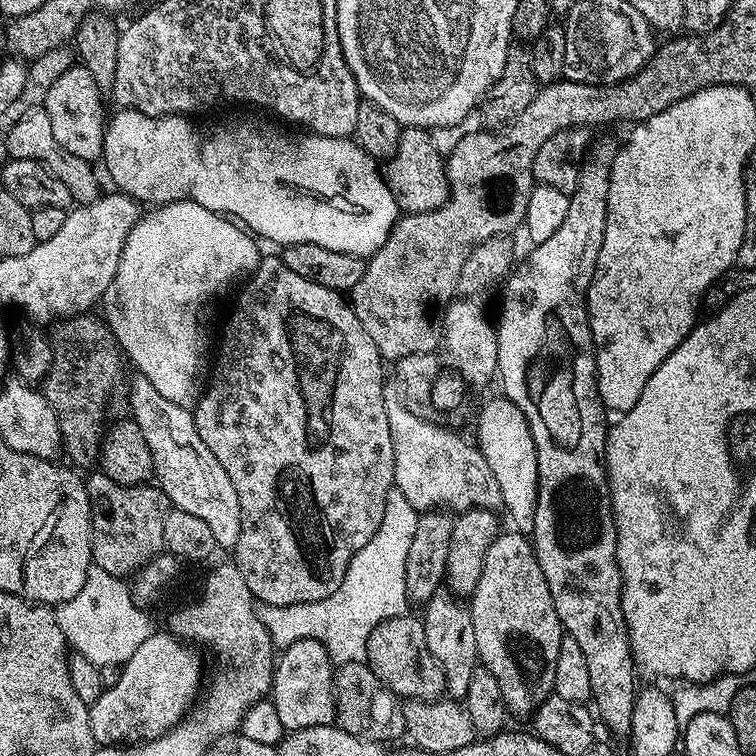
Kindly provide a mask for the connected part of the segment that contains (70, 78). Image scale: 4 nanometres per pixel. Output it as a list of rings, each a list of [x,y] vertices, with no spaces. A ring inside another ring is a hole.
[[[73,66],[66,70],[66,74],[62,74],[62,78],[58,78],[58,82],[54,82],[54,86],[50,86],[50,94],[46,94],[42,105],[50,118],[50,130],[54,134],[54,142],[58,142],[62,150],[89,162],[99,161],[104,150],[106,112],[104,116],[104,102],[100,96],[102,96],[102,90],[90,78],[90,70],[82,66]]]

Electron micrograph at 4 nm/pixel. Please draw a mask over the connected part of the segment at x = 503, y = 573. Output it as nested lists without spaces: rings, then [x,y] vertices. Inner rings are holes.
[[[504,530],[494,538],[494,542],[490,542],[490,550],[486,550],[486,559],[482,562],[482,578],[478,578],[478,586],[470,597],[470,611],[474,622],[474,646],[476,647],[477,661],[491,674],[492,681],[498,686],[498,690],[504,699],[505,709],[511,715],[513,712],[516,716],[531,717],[536,709],[542,706],[542,702],[546,702],[549,696],[553,695],[554,666],[558,662],[558,646],[566,633],[560,624],[558,614],[554,610],[554,602],[550,598],[550,586],[546,586],[546,574],[542,574],[542,566],[538,566],[536,551],[532,549],[532,541],[527,535],[515,530]]]

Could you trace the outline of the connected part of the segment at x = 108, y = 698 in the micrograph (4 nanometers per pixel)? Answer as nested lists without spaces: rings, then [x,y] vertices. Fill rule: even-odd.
[[[153,631],[152,636],[146,638],[146,642],[142,642],[142,646],[138,646],[138,650],[134,650],[131,658],[121,667],[121,680],[115,683],[113,689],[101,691],[100,697],[88,709],[90,730],[97,745],[135,746],[141,742],[157,740],[159,736],[167,736],[172,728],[191,713],[197,703],[201,691],[199,654],[195,647],[167,631]]]

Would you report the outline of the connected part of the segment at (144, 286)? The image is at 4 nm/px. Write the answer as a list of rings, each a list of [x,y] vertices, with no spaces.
[[[174,200],[171,204],[153,207],[145,211],[130,230],[122,258],[118,258],[116,277],[104,292],[102,319],[120,345],[121,353],[136,363],[137,370],[148,379],[145,380],[147,387],[158,390],[162,398],[187,409],[200,399],[210,368],[208,336],[200,321],[204,303],[214,299],[220,288],[234,283],[239,276],[247,277],[256,271],[262,259],[259,246],[239,223],[219,212],[206,210],[193,200]]]

